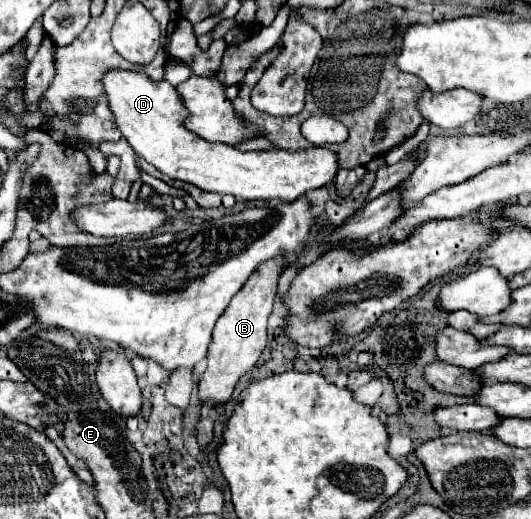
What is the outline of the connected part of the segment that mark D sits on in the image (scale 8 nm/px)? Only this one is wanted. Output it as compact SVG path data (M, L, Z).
M106 70L102 86L108 96L114 122L134 152L156 166L170 178L190 182L202 190L232 194L242 200L286 200L294 202L308 190L322 188L336 178L340 170L336 154L328 148L308 150L268 150L268 152L240 152L230 144L212 144L182 126L186 110L178 98L176 88L168 80L152 80L144 72Z

